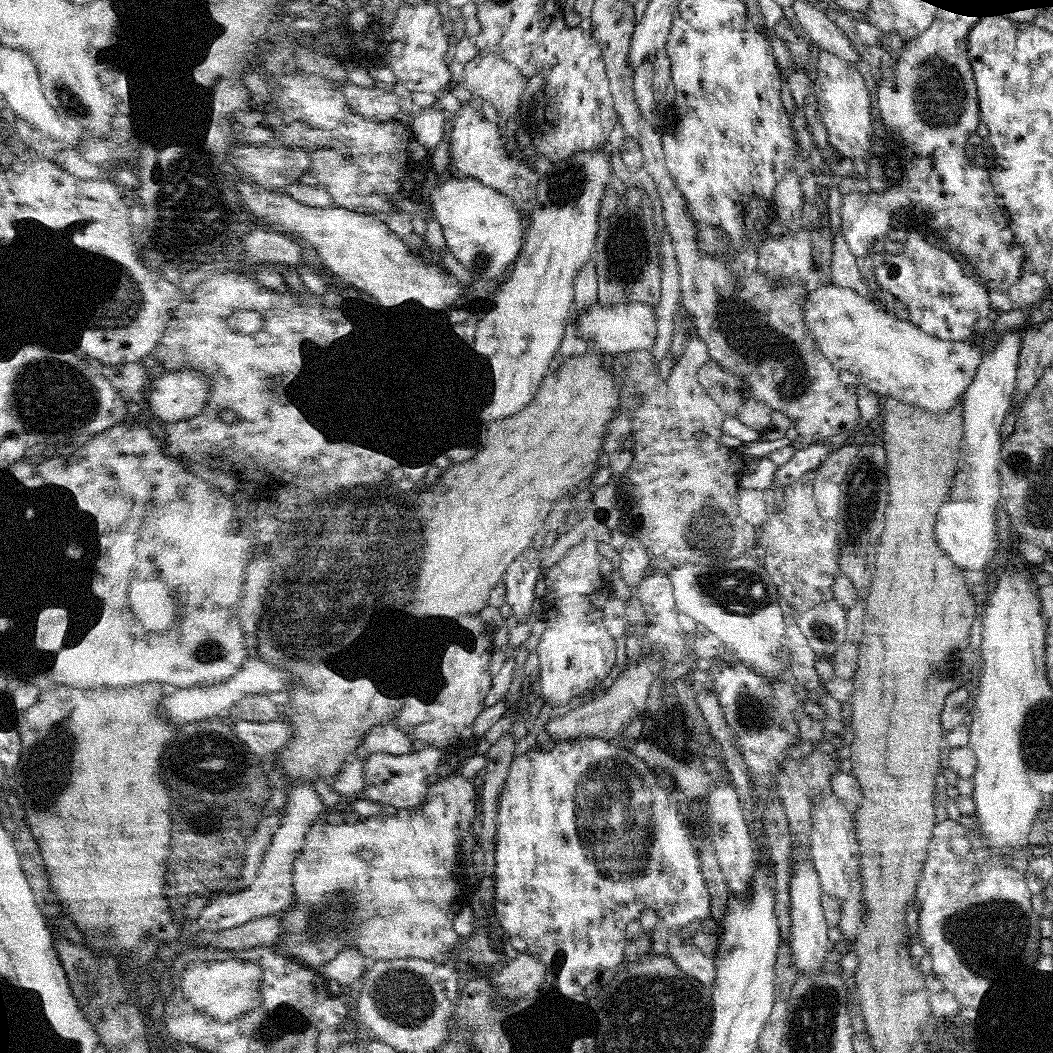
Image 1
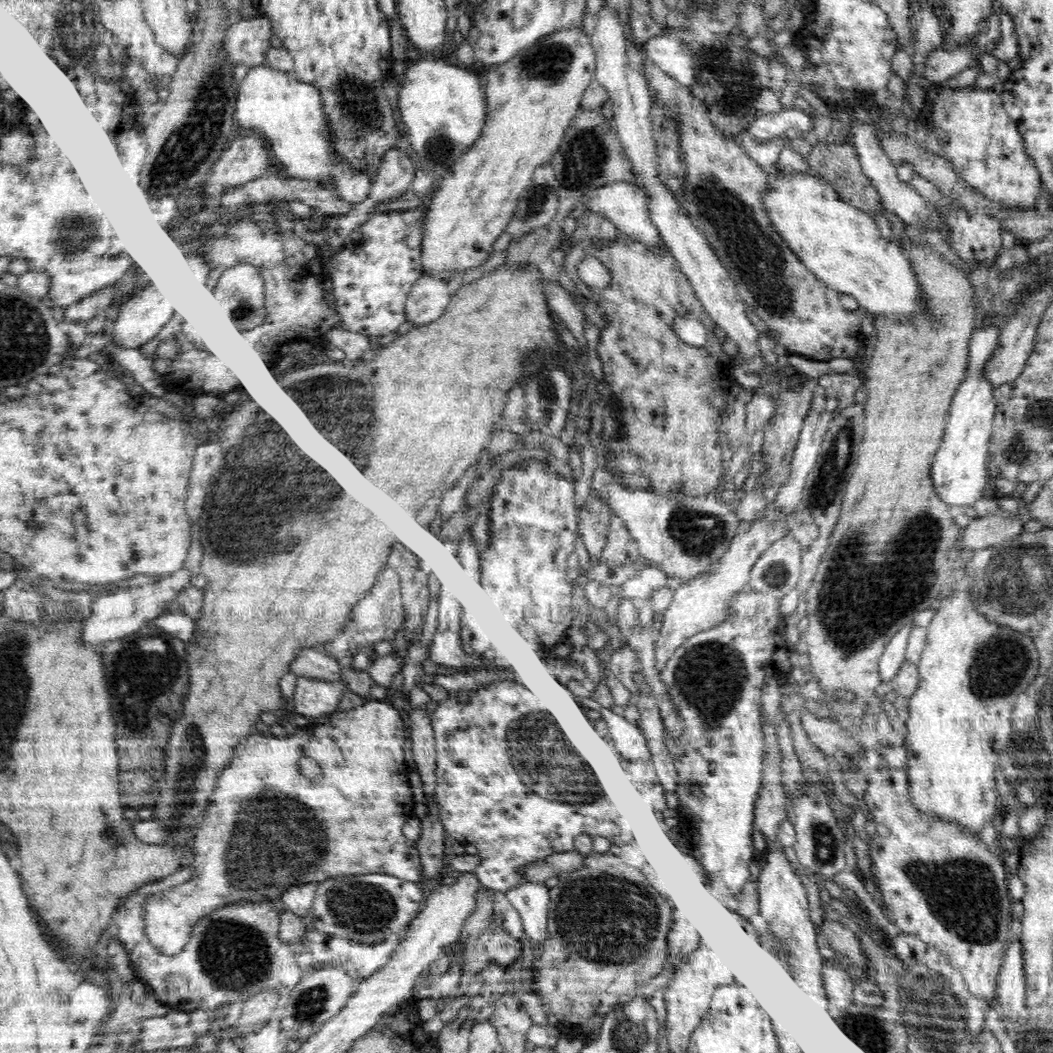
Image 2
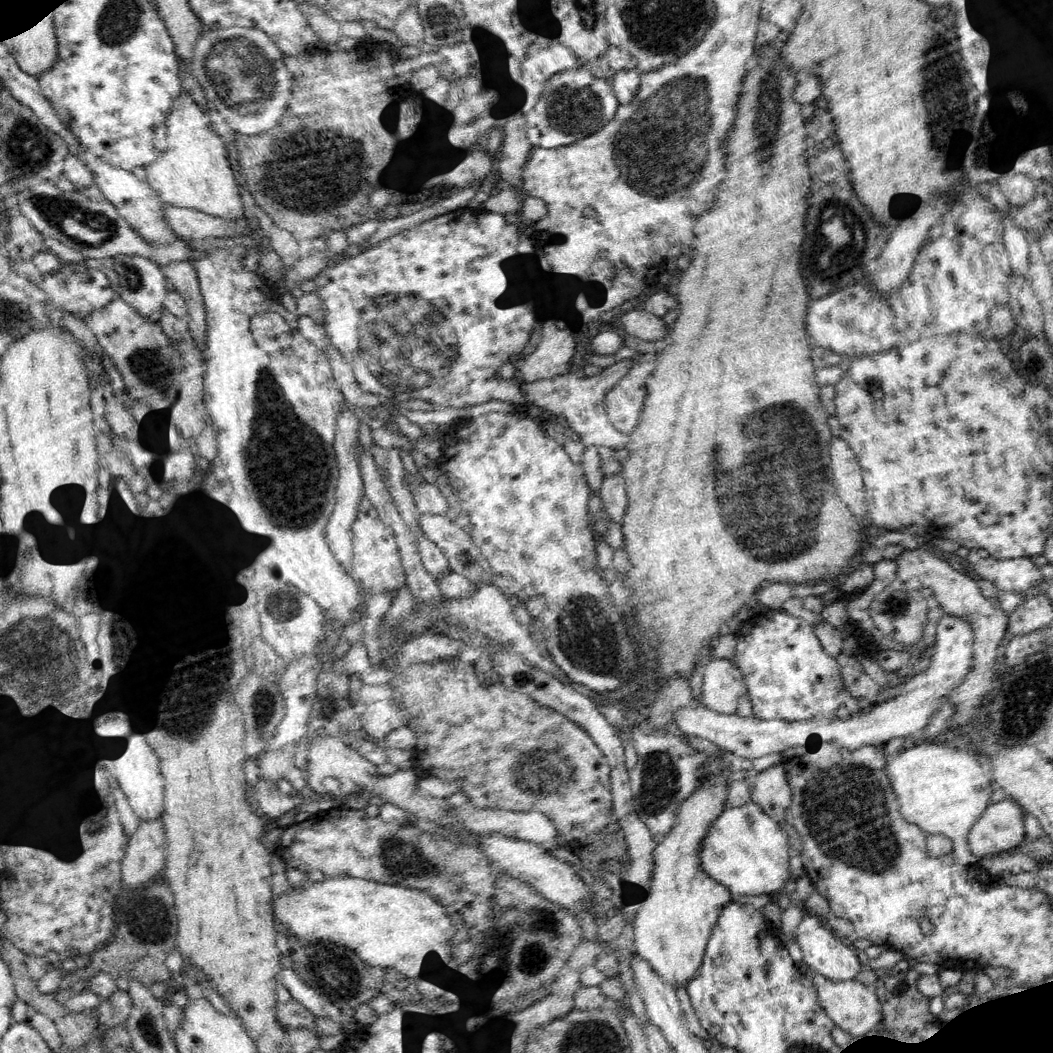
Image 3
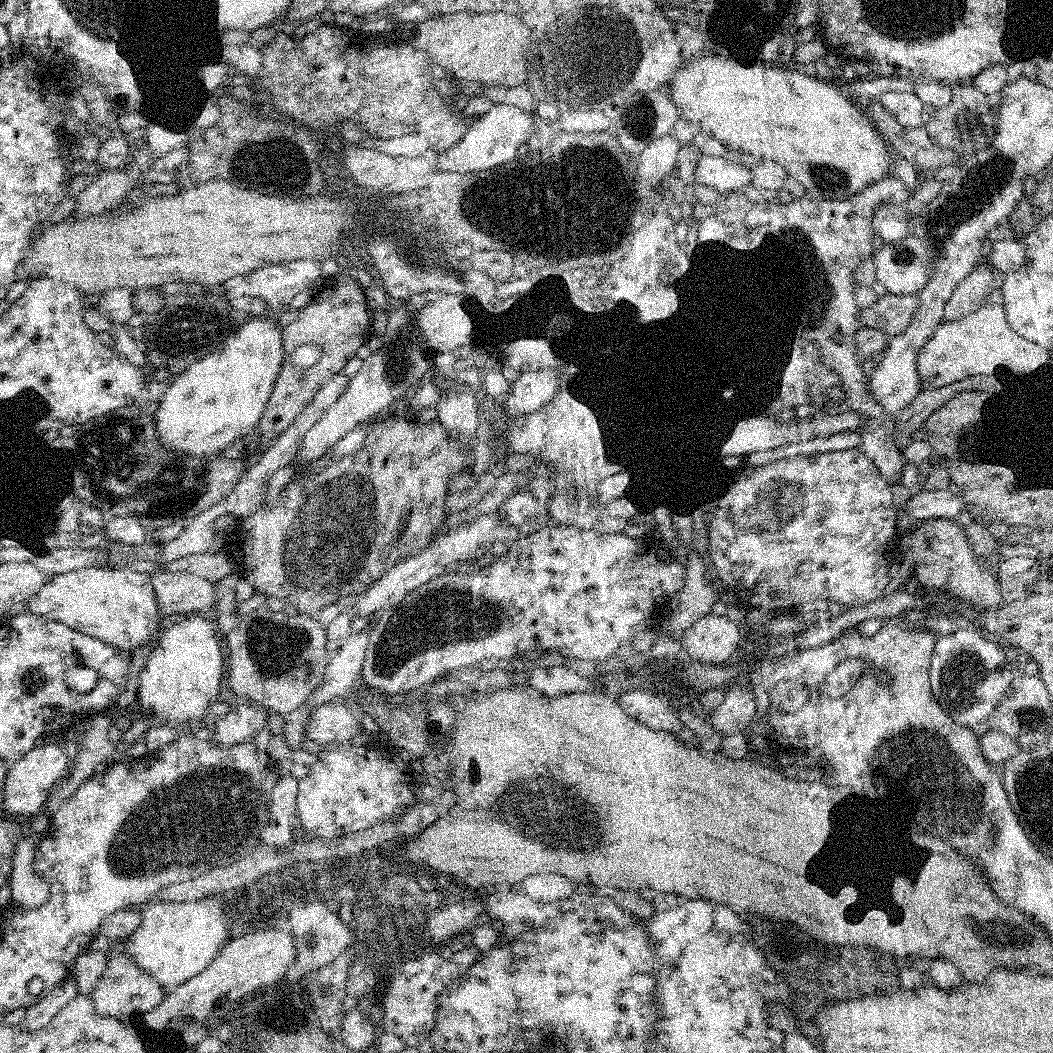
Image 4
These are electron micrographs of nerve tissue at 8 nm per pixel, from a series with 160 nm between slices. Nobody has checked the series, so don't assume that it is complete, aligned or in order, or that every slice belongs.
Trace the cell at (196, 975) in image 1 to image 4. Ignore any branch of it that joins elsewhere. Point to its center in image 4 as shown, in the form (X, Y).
(897, 743)

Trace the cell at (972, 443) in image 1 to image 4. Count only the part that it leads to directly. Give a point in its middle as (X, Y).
(493, 139)

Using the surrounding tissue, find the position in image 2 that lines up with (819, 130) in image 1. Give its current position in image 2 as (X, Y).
(829, 45)

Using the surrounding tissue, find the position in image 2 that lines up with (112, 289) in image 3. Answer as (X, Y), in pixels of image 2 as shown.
(847, 878)

